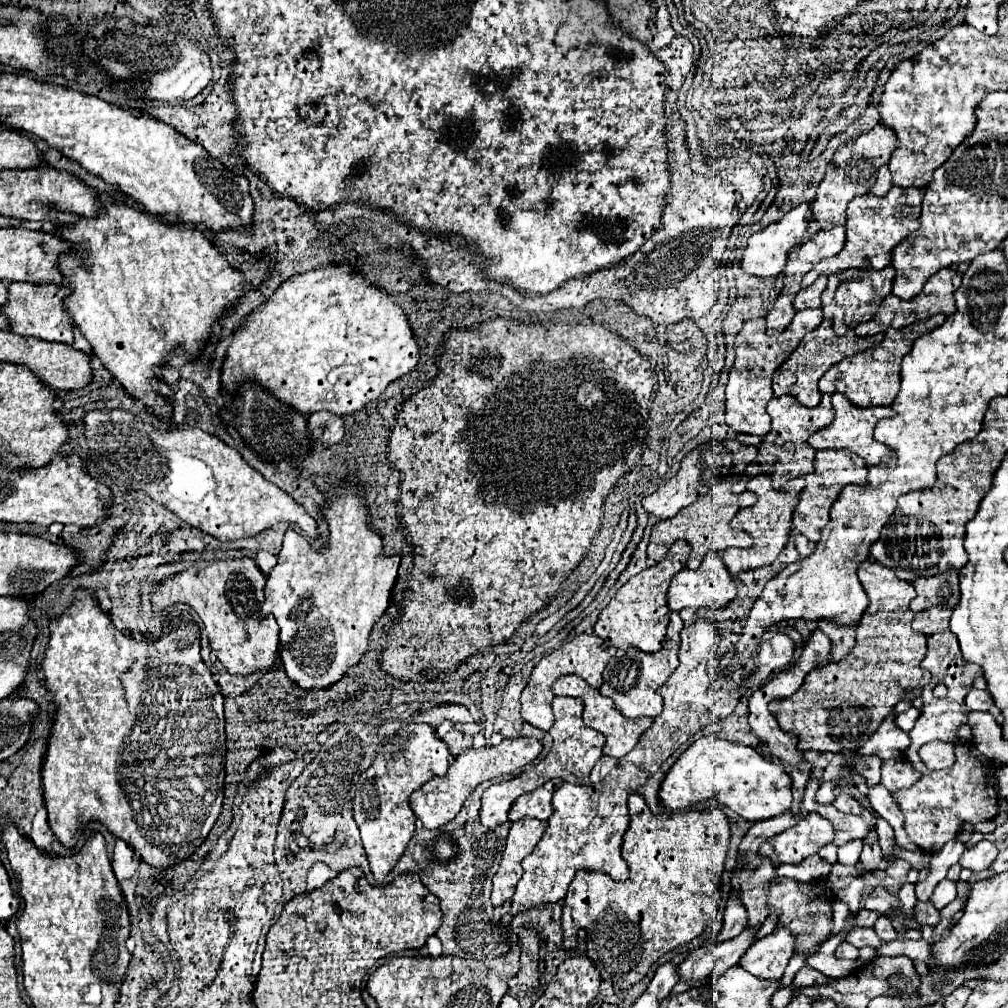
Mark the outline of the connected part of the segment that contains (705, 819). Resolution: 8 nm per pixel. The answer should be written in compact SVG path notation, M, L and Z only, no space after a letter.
M634 793L628 799L630 827L624 835L622 857L630 867L630 877L624 883L616 883L606 873L594 871L578 871L570 889L566 893L566 901L562 907L562 927L564 927L564 949L570 947L570 939L566 939L566 931L576 933L576 929L586 929L586 953L596 963L602 977L610 977L614 989L626 989L640 981L654 961L658 961L664 953L692 941L698 937L704 927L716 917L716 909L723 913L726 907L726 889L720 885L726 851L730 843L730 825L728 817L718 807L708 807L704 811L678 811L672 815L654 815L646 805L644 797Z

